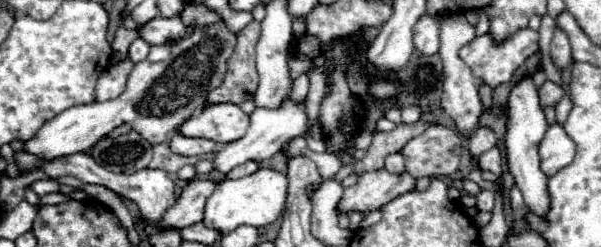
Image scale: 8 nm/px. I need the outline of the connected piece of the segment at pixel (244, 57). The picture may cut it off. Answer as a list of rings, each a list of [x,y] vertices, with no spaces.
[[[251,20],[243,30],[237,32],[237,44],[227,60],[227,72],[219,88],[207,94],[205,106],[231,102],[241,104],[247,98],[253,100],[257,90],[257,70],[255,70],[255,44],[261,34],[261,24]]]

